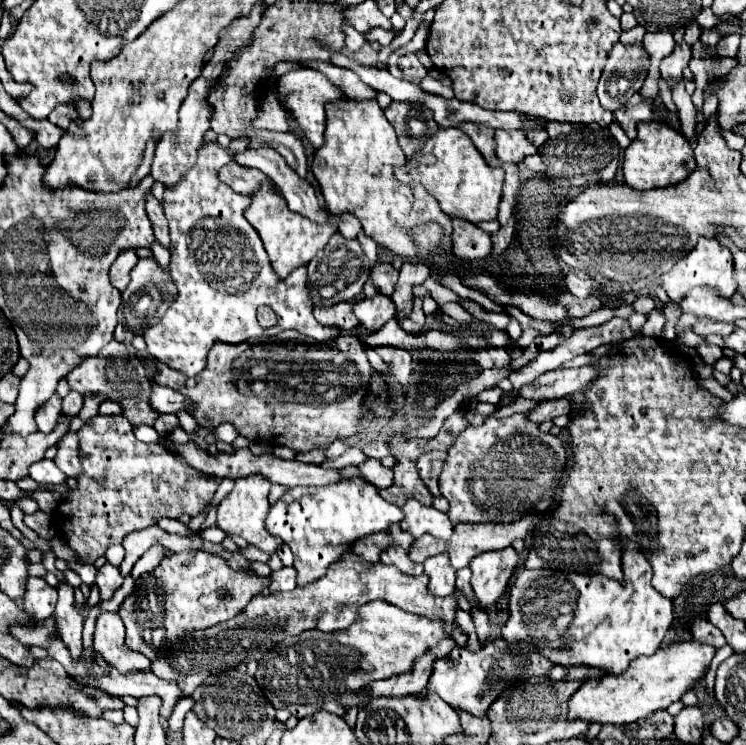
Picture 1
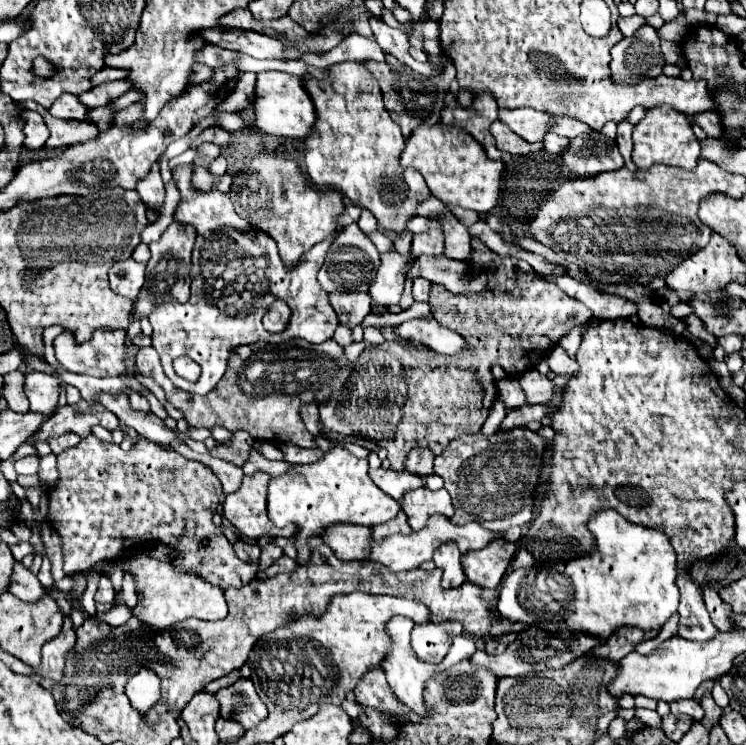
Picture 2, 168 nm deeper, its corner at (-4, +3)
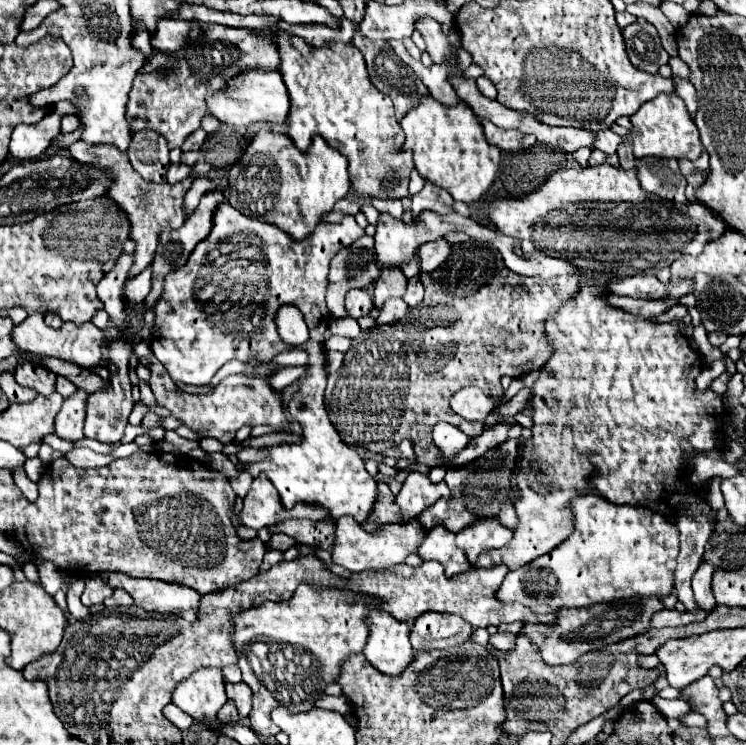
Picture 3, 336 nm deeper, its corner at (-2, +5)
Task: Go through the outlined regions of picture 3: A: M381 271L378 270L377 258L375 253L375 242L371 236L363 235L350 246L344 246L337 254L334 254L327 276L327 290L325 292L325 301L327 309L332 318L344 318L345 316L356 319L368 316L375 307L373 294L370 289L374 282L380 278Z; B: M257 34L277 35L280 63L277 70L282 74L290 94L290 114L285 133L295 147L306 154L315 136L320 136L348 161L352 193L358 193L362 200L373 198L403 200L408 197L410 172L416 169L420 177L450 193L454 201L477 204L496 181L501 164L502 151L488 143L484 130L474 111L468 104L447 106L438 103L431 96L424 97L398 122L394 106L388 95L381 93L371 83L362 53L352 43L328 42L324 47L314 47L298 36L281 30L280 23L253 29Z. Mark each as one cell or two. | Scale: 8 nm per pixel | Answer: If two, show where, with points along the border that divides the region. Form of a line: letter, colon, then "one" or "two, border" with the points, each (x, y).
A: two, border (369, 290), (352, 288), (344, 296), (344, 307), (347, 315)
B: two, border (400, 122), (399, 125), (403, 136), (401, 148), (412, 156), (415, 168)

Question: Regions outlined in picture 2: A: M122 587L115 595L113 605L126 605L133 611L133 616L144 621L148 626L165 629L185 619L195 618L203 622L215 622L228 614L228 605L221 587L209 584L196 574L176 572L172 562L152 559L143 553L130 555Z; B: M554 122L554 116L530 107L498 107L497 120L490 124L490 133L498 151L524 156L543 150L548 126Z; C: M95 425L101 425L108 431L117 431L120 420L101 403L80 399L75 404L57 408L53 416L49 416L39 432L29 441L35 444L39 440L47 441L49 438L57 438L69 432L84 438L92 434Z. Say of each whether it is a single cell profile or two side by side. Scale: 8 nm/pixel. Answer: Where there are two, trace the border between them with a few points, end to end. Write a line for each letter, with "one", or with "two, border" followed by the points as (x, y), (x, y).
A: two, border (126, 573), (132, 577), (137, 595), (137, 600), (132, 610)
B: two, border (497, 120), (528, 142), (542, 142)
C: one

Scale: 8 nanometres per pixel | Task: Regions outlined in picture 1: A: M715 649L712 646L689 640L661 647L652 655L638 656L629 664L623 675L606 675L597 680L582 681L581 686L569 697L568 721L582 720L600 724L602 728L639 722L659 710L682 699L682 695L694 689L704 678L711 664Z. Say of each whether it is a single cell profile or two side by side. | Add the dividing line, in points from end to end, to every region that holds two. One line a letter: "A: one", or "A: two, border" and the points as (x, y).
A: one

